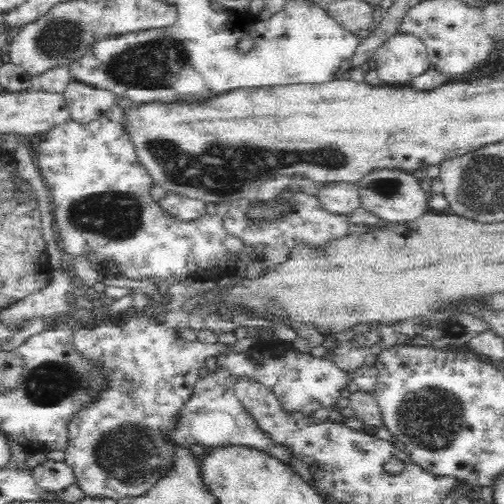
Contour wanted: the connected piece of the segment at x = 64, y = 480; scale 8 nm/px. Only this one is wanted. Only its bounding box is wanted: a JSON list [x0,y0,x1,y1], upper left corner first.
[31,461,76,493]

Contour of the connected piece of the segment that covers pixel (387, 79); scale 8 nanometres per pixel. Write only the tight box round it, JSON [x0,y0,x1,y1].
[373,32,433,86]

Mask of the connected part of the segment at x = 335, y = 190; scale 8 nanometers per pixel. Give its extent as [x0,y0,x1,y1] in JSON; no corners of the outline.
[315,183,361,215]

